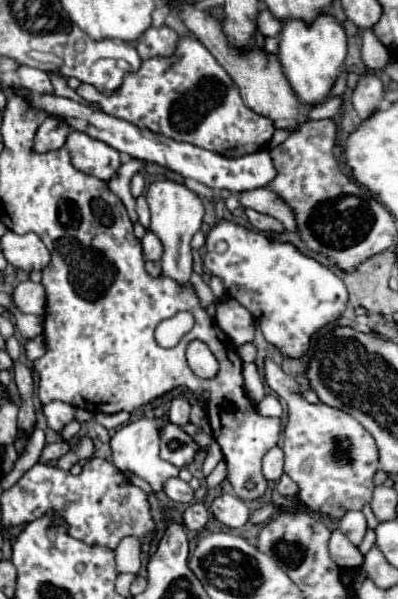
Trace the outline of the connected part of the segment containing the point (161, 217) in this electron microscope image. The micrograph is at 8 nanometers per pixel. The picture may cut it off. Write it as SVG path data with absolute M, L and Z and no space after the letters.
M173 181L151 183L145 197L147 197L149 209L151 209L151 227L149 229L161 239L161 245L163 245L163 257L161 257L163 275L175 279L177 283L187 283L191 277L191 271L193 271L191 269L193 267L191 239L201 229L203 203L185 185L173 183Z

